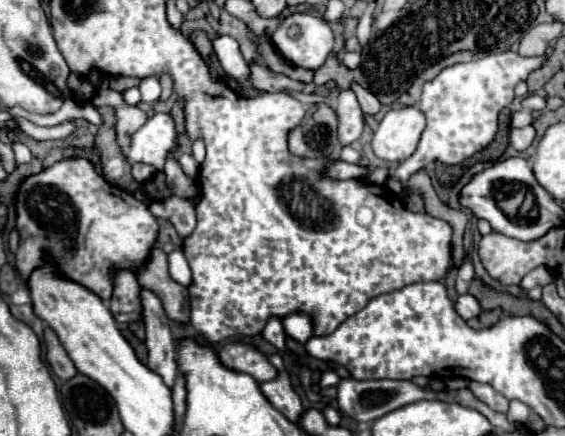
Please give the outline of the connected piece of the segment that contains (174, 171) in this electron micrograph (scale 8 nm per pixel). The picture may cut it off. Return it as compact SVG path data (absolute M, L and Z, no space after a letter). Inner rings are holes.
M169 158L165 162L165 176L167 176L167 186L171 188L173 196L179 196L179 198L193 198L195 196L195 182L185 178L181 166L177 164L177 160Z

